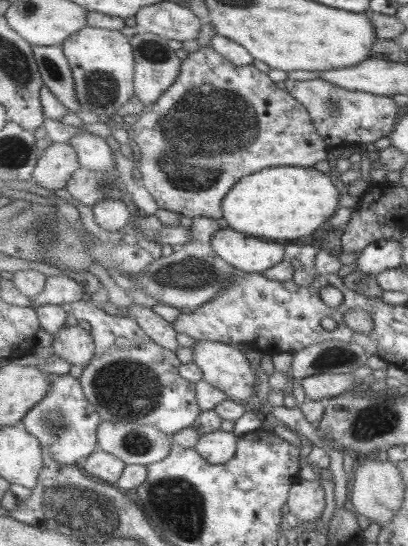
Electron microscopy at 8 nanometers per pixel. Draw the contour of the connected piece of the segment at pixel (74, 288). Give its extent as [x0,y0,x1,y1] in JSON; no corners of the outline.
[33,273,86,307]

